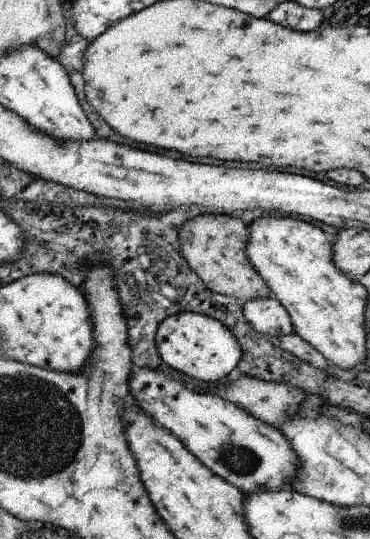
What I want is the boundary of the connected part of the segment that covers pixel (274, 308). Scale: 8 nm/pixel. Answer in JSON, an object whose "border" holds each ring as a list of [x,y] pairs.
{"border":[[[273,295],[242,303],[242,313],[256,332],[268,338],[280,339],[294,332],[288,311]]]}

